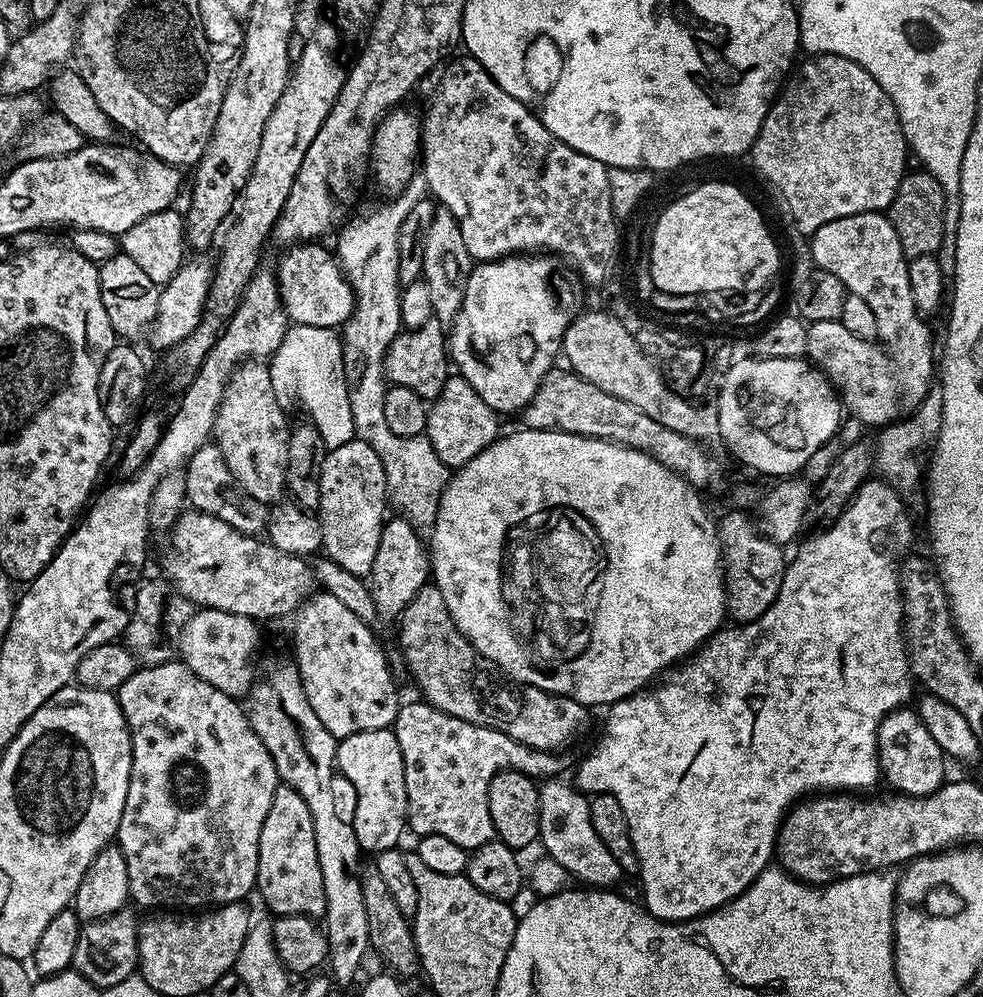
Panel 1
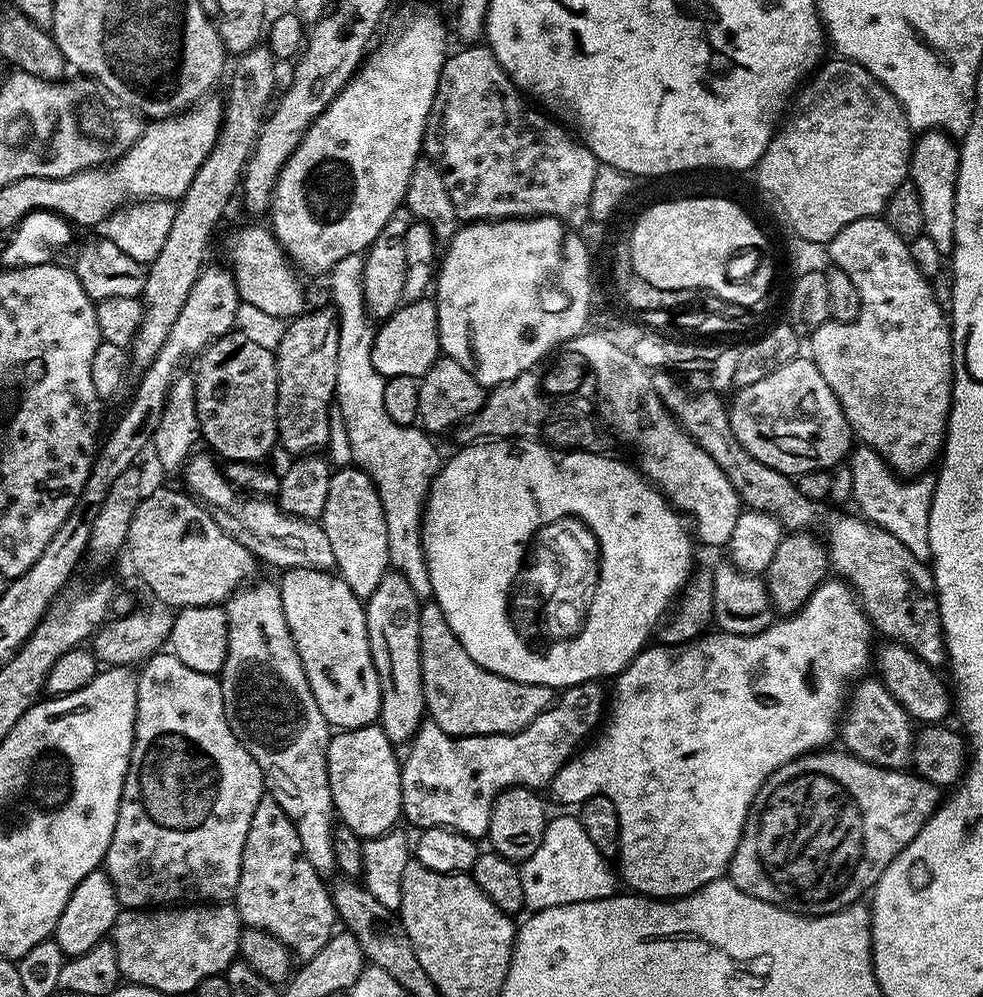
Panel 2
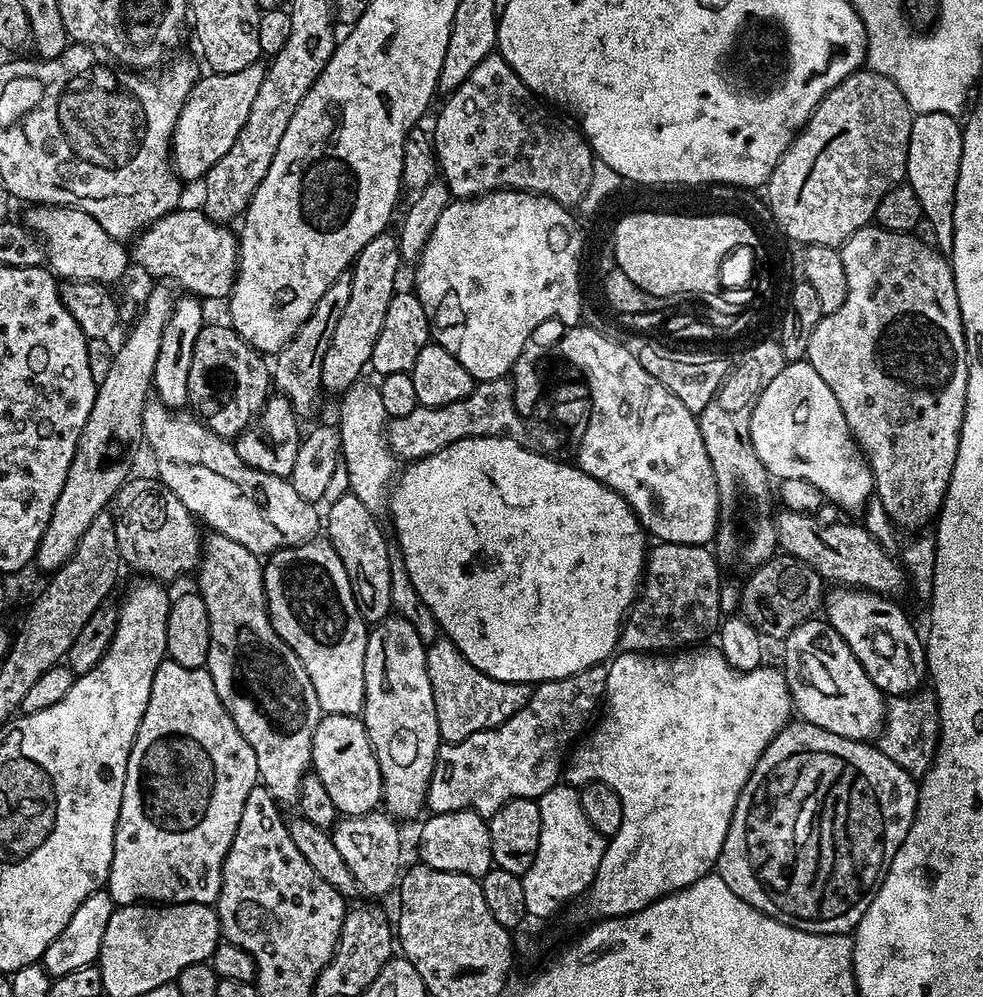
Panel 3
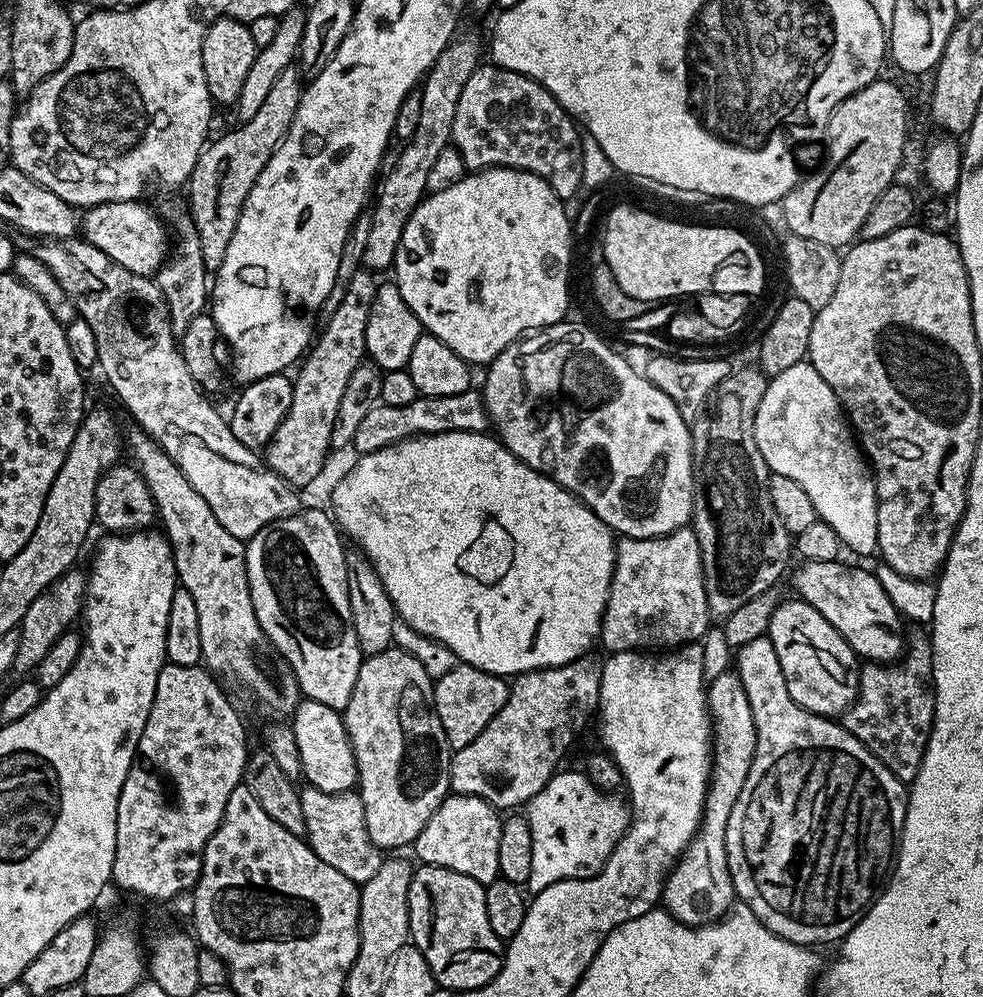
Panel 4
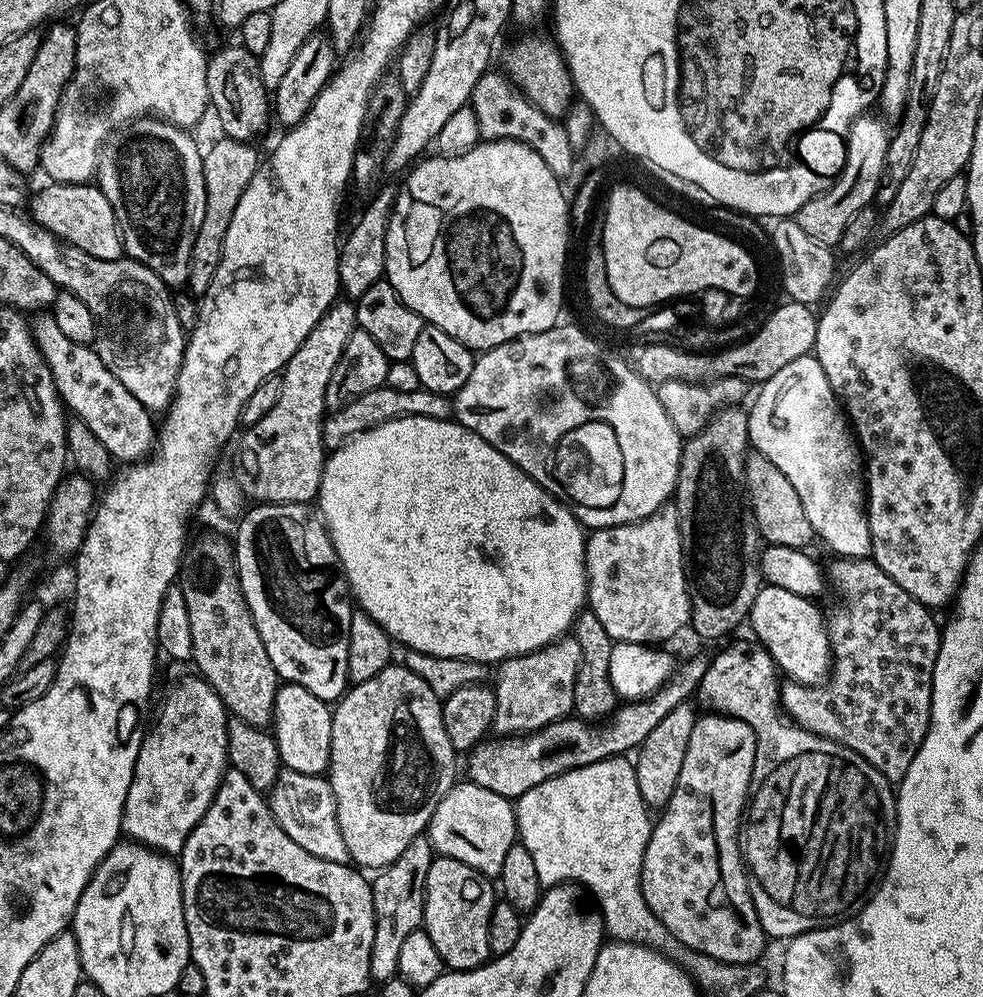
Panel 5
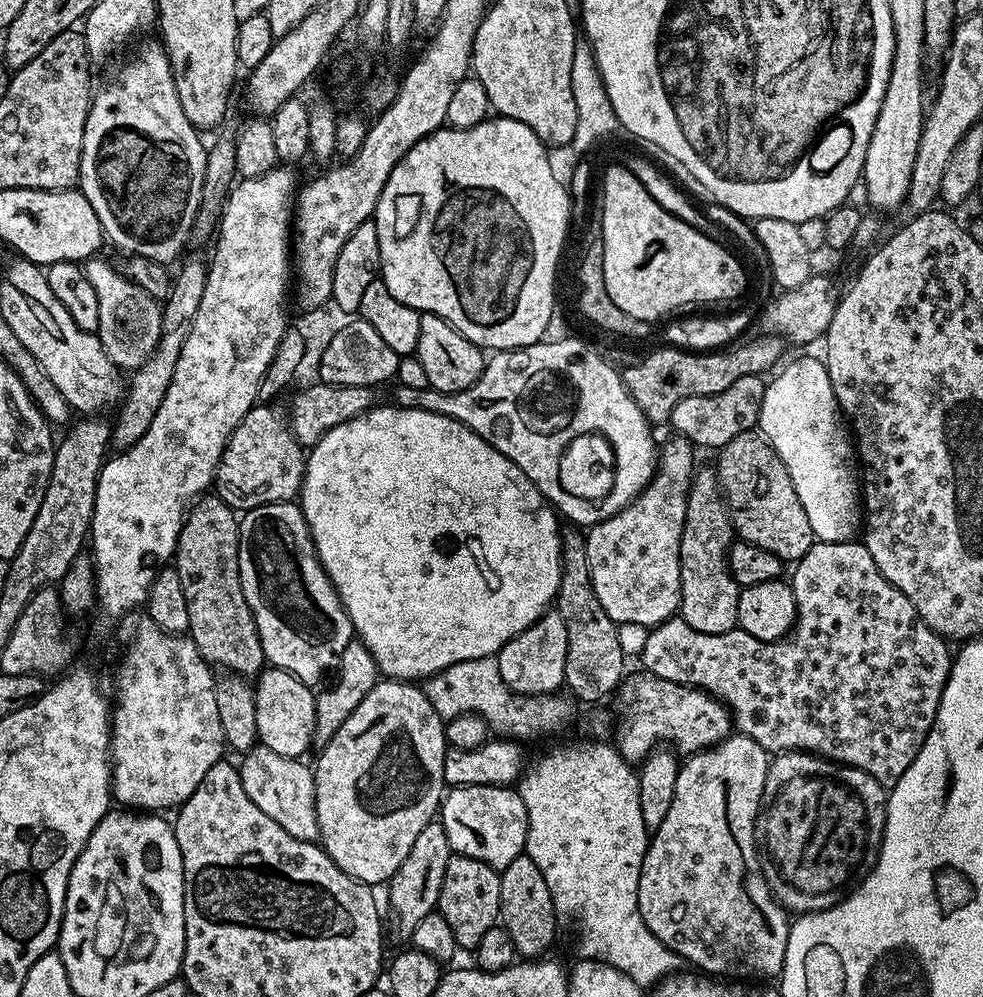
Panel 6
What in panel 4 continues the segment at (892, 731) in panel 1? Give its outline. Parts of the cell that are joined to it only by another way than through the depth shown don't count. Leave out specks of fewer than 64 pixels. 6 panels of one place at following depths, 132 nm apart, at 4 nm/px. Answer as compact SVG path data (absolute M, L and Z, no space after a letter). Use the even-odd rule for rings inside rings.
M791 598L780 602L770 618L768 641L778 654L782 674L786 678L786 690L800 708L810 710L819 716L843 717L844 712L860 695L860 670L854 649L810 606L805 600Z

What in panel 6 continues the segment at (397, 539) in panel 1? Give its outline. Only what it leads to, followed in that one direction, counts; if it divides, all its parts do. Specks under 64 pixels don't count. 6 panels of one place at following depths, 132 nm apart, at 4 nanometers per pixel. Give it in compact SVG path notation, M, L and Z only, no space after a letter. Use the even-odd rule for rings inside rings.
M391 678L377 679L376 685L368 691L366 698L354 706L354 714L338 726L338 734L330 738L319 749L320 757L314 763L314 775L316 778L316 813L318 814L318 830L320 831L319 843L325 852L328 853L338 867L352 877L359 880L361 884L377 886L383 882L391 881L393 874L400 869L402 862L406 862L406 854L410 854L410 846L414 846L414 838L418 838L418 833L422 831L422 826L426 826L439 813L441 803L446 795L446 785L442 766L444 765L444 753L446 751L446 741L444 738L445 721L441 720L438 710L430 706L430 698L426 698L423 687L412 682L393 680Z

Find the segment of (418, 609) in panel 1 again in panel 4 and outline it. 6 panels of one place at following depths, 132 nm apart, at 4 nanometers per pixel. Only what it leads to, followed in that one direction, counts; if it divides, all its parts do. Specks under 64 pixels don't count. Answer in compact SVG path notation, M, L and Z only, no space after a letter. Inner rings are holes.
M459 662L452 670L442 674L442 678L434 681L432 709L438 714L438 722L442 722L449 748L455 750L470 746L470 742L474 742L474 738L478 738L478 734L490 726L494 714L506 706L509 687L509 681L505 677Z

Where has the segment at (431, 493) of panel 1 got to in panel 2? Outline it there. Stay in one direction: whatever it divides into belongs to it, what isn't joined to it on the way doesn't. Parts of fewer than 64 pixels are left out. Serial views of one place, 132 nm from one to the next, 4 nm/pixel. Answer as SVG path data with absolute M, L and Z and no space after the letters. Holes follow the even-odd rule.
M363 255L347 256L326 276L340 324L334 404L350 438L352 464L365 472L378 490L386 518L389 565L410 582L410 590L424 602L431 597L432 587L420 527L424 524L424 504L428 501L432 480L440 472L442 456L436 453L433 437L423 428L411 424L398 426L398 422L386 414L386 405L382 403L385 377L374 370L372 361L374 321L364 304L363 269Z

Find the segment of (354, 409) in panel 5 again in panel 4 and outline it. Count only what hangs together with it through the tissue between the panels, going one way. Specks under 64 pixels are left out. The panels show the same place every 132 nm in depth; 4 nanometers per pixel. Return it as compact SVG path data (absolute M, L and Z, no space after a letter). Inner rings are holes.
M469 390L462 394L446 394L445 396L417 395L410 406L386 406L375 404L362 418L358 430L354 430L351 451L365 456L374 450L382 450L399 440L409 440L412 436L429 436L443 432L488 432L490 421L484 405L484 397L479 391Z

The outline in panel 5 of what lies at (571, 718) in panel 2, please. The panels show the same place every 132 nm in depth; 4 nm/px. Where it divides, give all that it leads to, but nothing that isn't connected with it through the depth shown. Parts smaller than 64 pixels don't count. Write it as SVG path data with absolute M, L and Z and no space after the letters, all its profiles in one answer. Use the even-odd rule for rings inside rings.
M571 634L530 654L501 660L494 672L496 713L492 732L497 737L507 738L537 732L554 722L569 719L573 715L574 682L581 662L582 646L578 646L576 637Z

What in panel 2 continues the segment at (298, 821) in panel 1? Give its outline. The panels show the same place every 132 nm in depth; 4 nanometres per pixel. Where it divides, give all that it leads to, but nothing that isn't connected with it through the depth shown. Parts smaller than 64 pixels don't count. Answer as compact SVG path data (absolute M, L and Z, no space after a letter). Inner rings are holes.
M265 794L254 810L254 818L250 818L250 830L246 834L246 846L242 850L242 870L238 878L238 886L234 897L234 907L247 927L266 930L278 938L293 957L308 961L326 946L326 942L337 931L338 917L336 907L332 904L332 893L329 885L323 884L321 873L310 866L310 862L302 854L302 842L298 842L298 830L294 830L294 822L286 818L286 810L274 802L274 798Z

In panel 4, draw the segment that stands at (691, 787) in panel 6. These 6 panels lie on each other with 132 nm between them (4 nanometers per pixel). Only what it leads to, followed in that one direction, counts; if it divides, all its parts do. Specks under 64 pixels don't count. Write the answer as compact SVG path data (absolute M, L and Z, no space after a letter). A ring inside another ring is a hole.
M729 670L719 674L718 678L707 685L708 714L712 718L712 774L708 778L708 793L704 799L704 817L700 819L700 828L688 844L688 849L680 856L680 861L672 867L668 880L664 883L663 907L678 922L683 924L710 924L719 921L733 907L736 891L730 878L728 859L726 858L726 822L730 822L730 810L734 810L734 802L738 802L738 794L742 794L742 786L746 782L746 774L752 765L756 749L756 723L750 710L750 698L746 698L746 690L742 686L736 671Z

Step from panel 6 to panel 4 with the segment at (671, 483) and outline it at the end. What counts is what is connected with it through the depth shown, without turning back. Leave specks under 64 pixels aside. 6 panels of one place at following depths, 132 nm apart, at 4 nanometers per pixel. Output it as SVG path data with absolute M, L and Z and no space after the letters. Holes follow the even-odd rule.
M691 527L679 528L649 540L635 540L629 536L617 539L616 565L610 582L604 621L600 623L599 643L605 644L609 653L675 650L682 644L695 644L703 640L709 625L702 554L698 550L698 538L692 533Z

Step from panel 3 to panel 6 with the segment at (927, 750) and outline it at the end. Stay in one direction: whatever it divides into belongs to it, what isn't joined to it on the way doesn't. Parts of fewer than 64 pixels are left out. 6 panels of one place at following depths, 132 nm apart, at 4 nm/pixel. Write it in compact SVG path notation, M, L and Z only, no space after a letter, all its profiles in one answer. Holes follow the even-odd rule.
M843 540L842 542L816 542L804 557L795 561L796 573L790 577L792 593L796 599L796 623L791 632L783 640L759 640L748 632L743 632L738 626L726 634L702 634L694 630L686 621L673 618L657 624L647 633L644 640L644 664L649 673L659 680L682 684L689 688L701 688L711 696L716 697L725 705L734 717L734 728L739 735L754 738L758 746L762 746L769 754L781 752L810 752L822 756L826 760L835 760L837 764L849 764L852 768L870 774L885 790L891 790L910 770L910 762L922 750L926 742L926 734L934 726L934 718L938 714L938 706L942 698L942 690L948 681L952 669L953 653L948 653L946 640L926 624L914 610L914 602L902 594L878 570L874 558L870 558L870 550L863 542Z

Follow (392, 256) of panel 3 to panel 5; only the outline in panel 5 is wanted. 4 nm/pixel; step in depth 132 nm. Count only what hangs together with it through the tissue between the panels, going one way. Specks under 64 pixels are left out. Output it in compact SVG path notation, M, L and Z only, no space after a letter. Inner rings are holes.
M348 298L337 299L314 330L306 334L306 342L294 350L294 358L284 365L274 410L254 426L243 429L234 479L249 501L311 505L319 497L326 459L326 386L330 382L330 374L334 374L334 366L338 366L338 358L342 358L342 350L350 334L357 328L355 303Z

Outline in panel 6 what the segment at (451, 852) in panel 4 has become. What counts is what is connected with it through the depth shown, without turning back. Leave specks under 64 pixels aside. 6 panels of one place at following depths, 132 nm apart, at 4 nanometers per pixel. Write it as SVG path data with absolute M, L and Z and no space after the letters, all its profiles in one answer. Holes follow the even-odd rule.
M491 784L452 788L441 803L438 819L457 856L478 858L478 862L486 862L486 866L502 870L524 852L528 815L515 787Z

